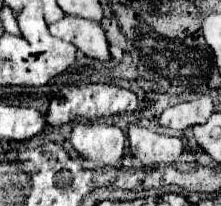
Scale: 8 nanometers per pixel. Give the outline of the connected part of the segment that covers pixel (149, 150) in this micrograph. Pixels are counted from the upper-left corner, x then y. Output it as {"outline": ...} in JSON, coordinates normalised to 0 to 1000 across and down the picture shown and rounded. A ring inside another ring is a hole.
{"outline":[[[584,597],[575,675],[593,743],[629,762],[647,801],[783,801],[828,743],[828,694],[810,665],[719,655],[683,617],[638,617],[620,597]]]}

